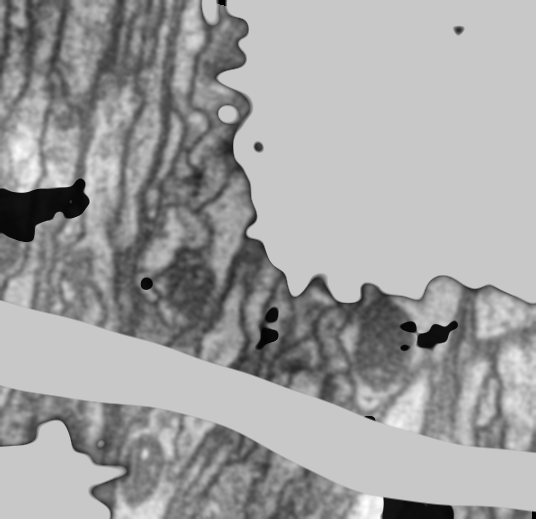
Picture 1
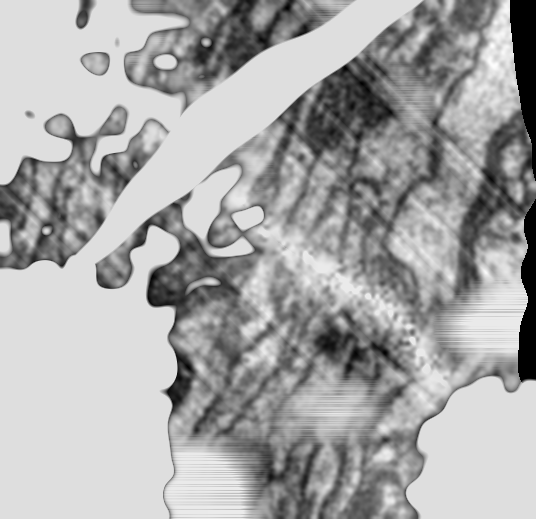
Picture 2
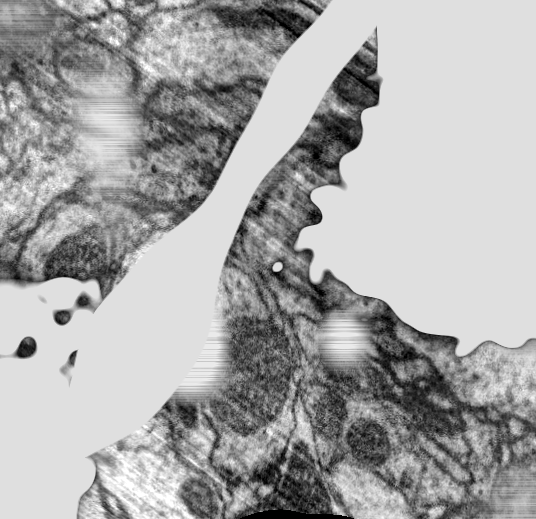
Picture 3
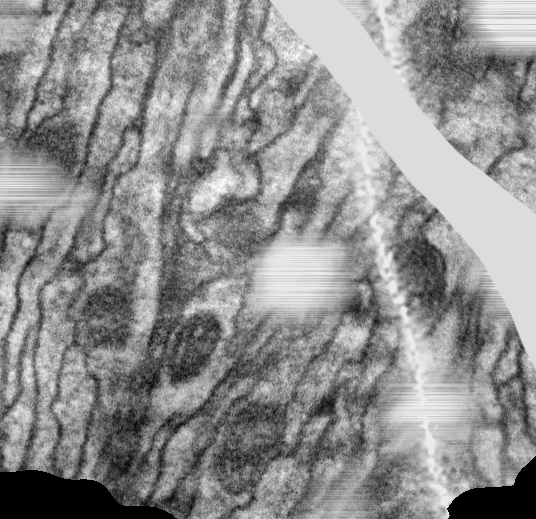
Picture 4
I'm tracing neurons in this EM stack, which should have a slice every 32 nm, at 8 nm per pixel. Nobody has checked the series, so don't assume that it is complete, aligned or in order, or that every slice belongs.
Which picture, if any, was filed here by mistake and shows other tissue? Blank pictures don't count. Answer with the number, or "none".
3

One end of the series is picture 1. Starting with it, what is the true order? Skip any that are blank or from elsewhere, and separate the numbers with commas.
1, 4, 2

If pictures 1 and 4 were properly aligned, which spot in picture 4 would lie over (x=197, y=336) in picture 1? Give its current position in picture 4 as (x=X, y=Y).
(x=246, y=271)

